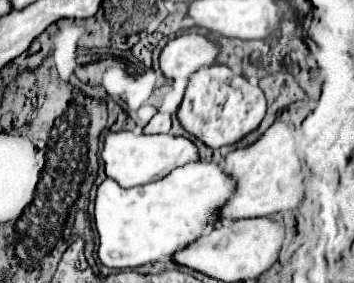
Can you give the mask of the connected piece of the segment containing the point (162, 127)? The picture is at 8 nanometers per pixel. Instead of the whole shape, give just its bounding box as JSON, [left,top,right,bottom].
[144,113,172,133]

